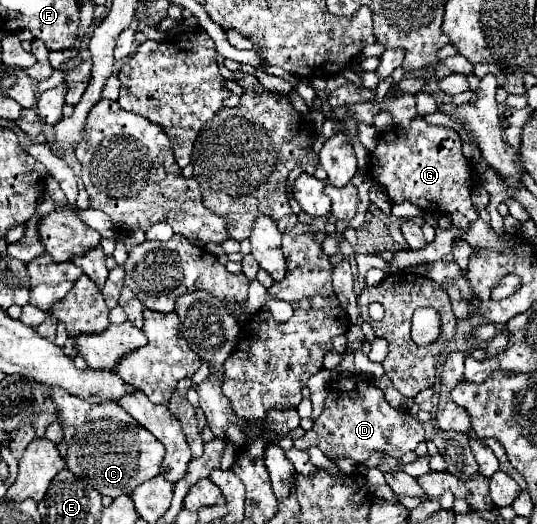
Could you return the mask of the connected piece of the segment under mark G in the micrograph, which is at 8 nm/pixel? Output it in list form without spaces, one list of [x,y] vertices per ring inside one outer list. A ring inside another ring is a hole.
[[[416,117],[408,127],[392,127],[384,131],[378,141],[378,147],[372,153],[370,175],[372,179],[378,179],[378,183],[386,189],[386,195],[392,203],[410,201],[420,209],[430,209],[436,213],[462,213],[468,217],[468,221],[478,219],[478,213],[472,209],[468,187],[468,181],[472,179],[470,161],[462,155],[462,139],[454,129],[442,125],[428,125],[424,117]]]

